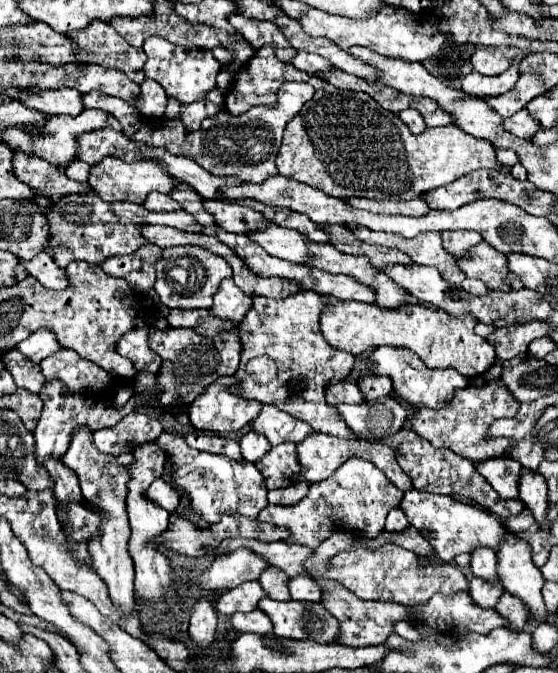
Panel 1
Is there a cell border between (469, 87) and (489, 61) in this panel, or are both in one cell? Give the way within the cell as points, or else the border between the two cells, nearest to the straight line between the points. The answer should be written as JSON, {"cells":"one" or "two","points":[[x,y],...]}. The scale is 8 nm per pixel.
{"cells":"two","points":[[472,70],[477,71],[477,73],[482,73],[486,76],[497,76],[507,71],[507,69],[512,64]]}

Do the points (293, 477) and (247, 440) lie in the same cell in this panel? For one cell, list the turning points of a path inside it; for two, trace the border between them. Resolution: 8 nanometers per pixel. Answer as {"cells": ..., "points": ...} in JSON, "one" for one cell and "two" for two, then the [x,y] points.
{"cells":"two","points":[[255,464],[258,463],[261,459],[263,459],[263,457],[272,449],[272,446]]}

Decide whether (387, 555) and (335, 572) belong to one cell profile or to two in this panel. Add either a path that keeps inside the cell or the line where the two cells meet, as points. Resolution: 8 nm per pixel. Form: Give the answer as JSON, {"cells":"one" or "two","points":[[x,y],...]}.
{"cells":"one","points":[[360,566]]}

